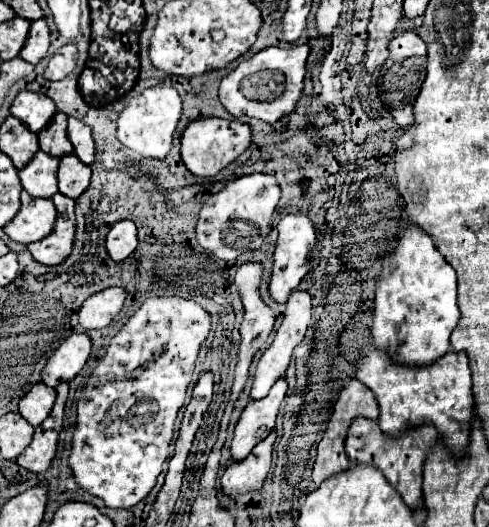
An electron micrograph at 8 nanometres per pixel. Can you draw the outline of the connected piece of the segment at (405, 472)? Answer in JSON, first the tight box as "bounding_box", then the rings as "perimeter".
{"bounding_box":[345,417,439,509],"perimeter":[[[357,417],[357,419],[353,419],[353,423],[349,427],[349,435],[345,439],[345,451],[351,461],[373,463],[375,467],[379,467],[383,471],[383,475],[387,477],[387,481],[391,483],[391,487],[399,491],[403,501],[409,507],[417,509],[417,505],[421,501],[423,461],[425,461],[425,455],[435,447],[437,437],[439,437],[439,433],[433,427],[433,423],[423,423],[419,427],[413,427],[411,431],[407,431],[399,439],[395,439],[395,437],[383,435],[383,431],[379,431],[377,421],[371,421],[367,417]]]}

